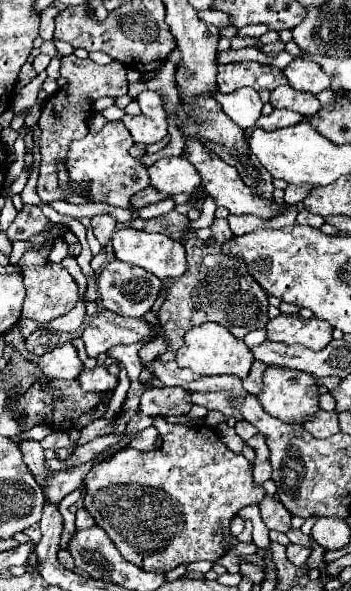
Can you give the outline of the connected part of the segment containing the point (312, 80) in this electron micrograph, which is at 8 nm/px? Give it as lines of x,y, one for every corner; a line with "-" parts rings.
295,58
295,60
283,70
283,74
287,76
289,86
295,88
295,90
301,90
301,92
317,94
317,92
321,92
323,88
329,88
329,86
331,86
331,80
329,80
329,76
323,72
321,64
309,62
309,60
303,60
303,58

